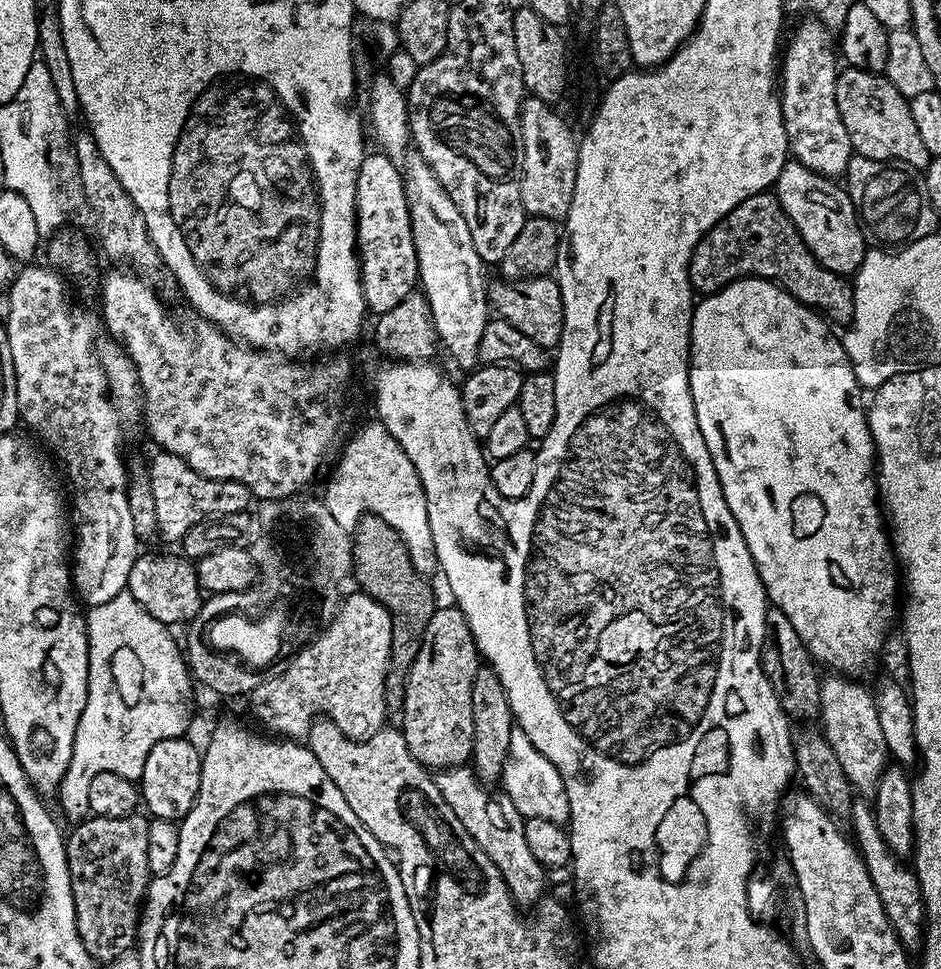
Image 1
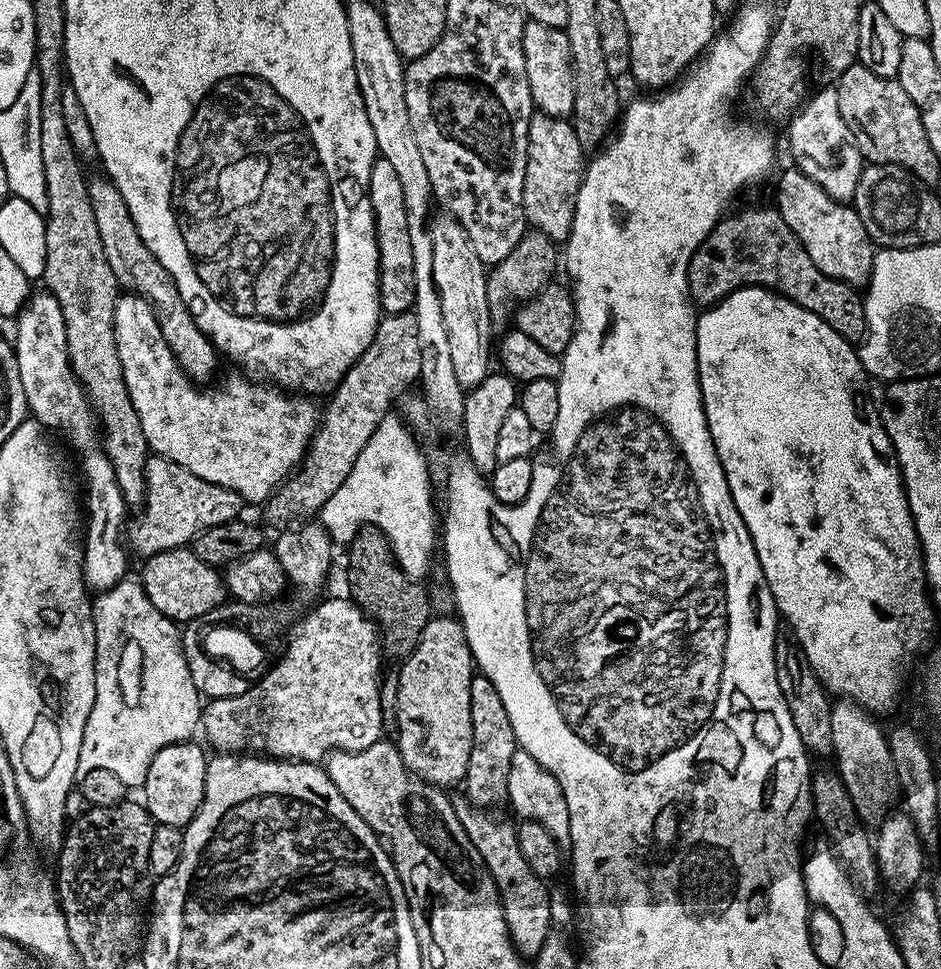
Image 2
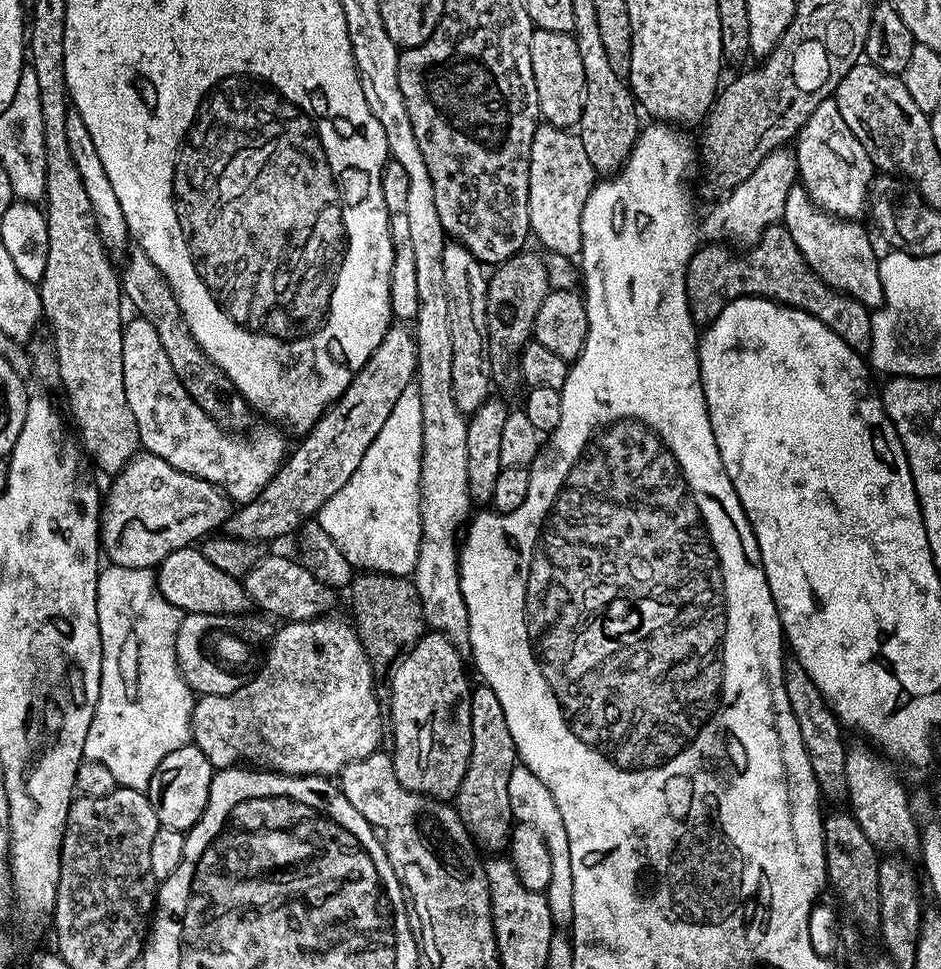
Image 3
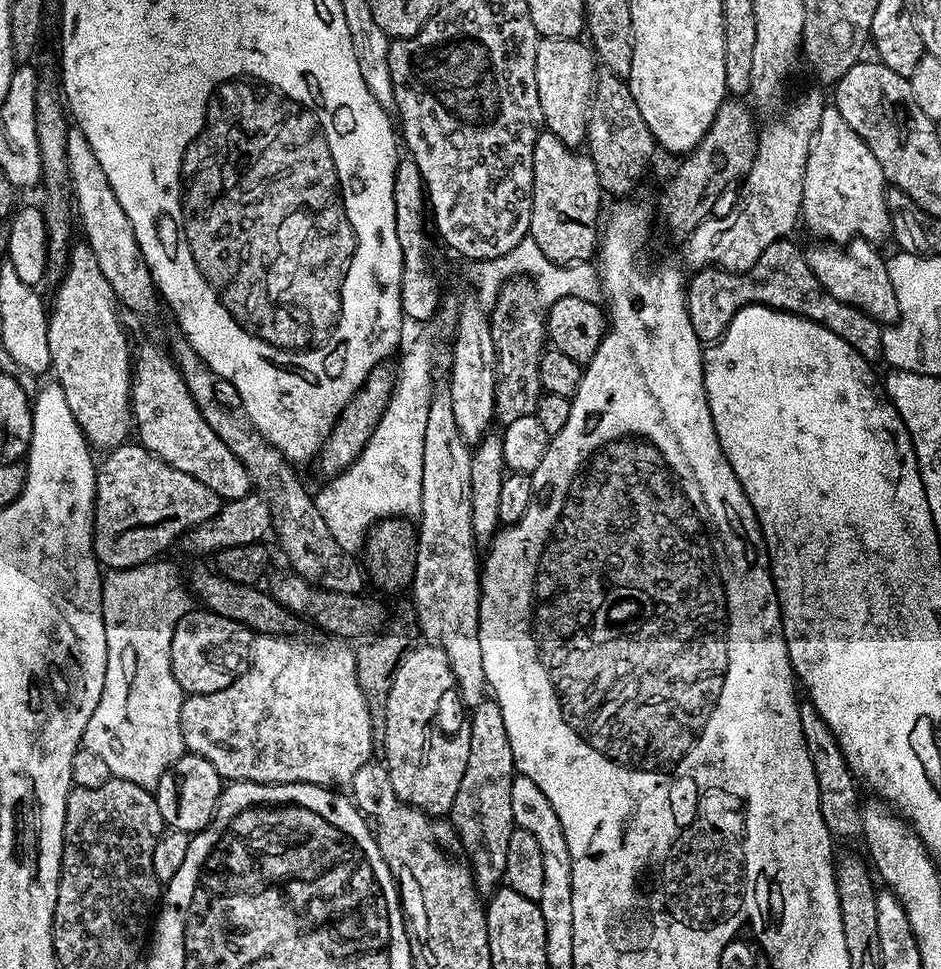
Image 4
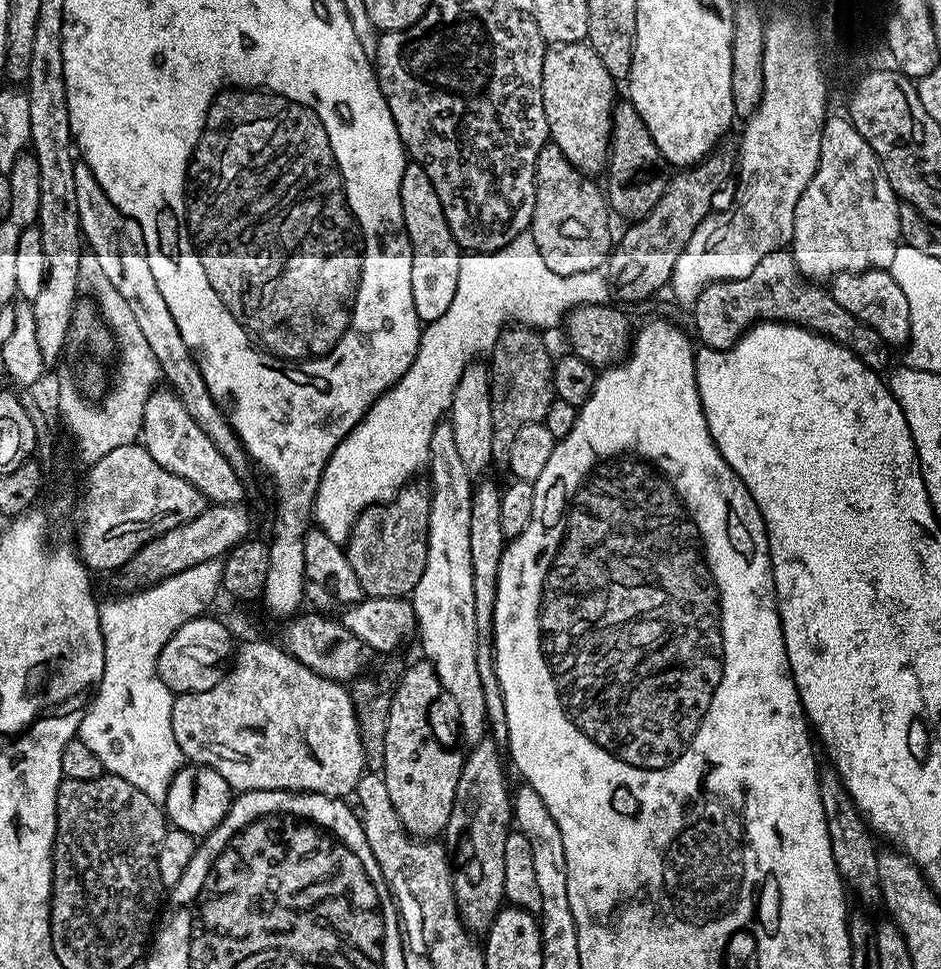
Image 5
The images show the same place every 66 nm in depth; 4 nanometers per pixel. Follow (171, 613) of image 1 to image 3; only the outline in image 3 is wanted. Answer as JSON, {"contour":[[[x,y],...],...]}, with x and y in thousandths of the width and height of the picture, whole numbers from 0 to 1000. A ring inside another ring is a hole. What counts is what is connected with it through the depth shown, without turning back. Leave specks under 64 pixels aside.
{"contour":[[[201,563],[193,568],[185,568],[165,587],[166,603],[170,606],[170,612],[192,633],[199,634],[227,634],[228,636],[259,636],[262,627],[269,626],[268,618],[261,613],[258,602],[252,595],[239,592],[232,588],[225,581],[217,575],[216,569],[211,564]]]}

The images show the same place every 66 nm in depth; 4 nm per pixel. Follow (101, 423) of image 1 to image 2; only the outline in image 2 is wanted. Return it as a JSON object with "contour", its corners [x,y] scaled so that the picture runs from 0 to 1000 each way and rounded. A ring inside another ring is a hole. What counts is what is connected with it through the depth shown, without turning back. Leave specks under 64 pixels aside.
{"contour":[[[43,299],[39,305],[38,302],[31,304],[30,313],[26,315],[17,332],[15,358],[19,386],[23,386],[23,402],[28,402],[30,424],[48,443],[55,445],[56,442],[65,446],[85,465],[85,487],[89,490],[87,508],[91,513],[89,601],[99,612],[105,613],[114,607],[120,607],[126,599],[133,598],[135,591],[132,589],[136,586],[137,571],[130,556],[134,545],[134,521],[125,506],[121,481],[117,481],[117,473],[109,461],[104,460],[104,434],[98,418],[94,416],[89,399],[77,385],[77,375],[72,373],[70,336],[62,310],[50,299]]]}

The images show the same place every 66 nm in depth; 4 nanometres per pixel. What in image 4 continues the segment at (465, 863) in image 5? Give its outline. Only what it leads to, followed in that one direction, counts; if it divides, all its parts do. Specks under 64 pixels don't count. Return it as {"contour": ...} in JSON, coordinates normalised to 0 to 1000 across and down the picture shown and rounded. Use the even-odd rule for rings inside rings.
{"contour":[[[515,720],[508,724],[508,729],[501,732],[499,739],[502,739],[502,744],[498,745],[497,751],[495,750],[495,759],[499,762],[499,782],[495,786],[495,799],[491,799],[491,808],[487,810],[487,820],[482,822],[482,832],[478,839],[478,849],[482,858],[485,858],[485,863],[490,869],[492,878],[495,880],[496,891],[502,898],[502,909],[506,911],[506,920],[511,923],[522,923],[532,915],[536,899],[538,898],[538,873],[542,873],[542,861],[545,854],[548,853],[546,836],[542,836],[542,811],[550,798],[548,796],[548,787],[546,786],[546,778],[542,774],[542,762],[538,757],[538,745],[533,745],[533,733],[529,729],[527,721]]]}

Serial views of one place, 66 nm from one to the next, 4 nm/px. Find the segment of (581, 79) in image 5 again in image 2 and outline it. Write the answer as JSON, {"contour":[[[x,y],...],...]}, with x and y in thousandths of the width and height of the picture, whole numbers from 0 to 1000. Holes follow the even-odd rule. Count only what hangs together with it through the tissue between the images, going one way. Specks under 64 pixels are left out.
{"contour":[[[561,21],[555,35],[555,52],[559,56],[559,80],[563,85],[566,108],[580,120],[607,121],[612,94],[606,39],[599,30],[579,27],[571,21]]]}

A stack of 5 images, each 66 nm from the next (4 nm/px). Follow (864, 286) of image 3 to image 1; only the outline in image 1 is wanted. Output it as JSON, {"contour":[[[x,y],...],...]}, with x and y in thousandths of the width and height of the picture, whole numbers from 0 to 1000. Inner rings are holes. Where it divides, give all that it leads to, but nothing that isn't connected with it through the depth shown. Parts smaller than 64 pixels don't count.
{"contour":[[[842,163],[827,180],[823,201],[831,217],[835,217],[840,229],[844,229],[846,240],[852,246],[852,250],[857,250],[861,262],[865,262],[865,266],[869,266],[869,270],[878,275],[878,279],[901,287],[916,275],[920,245],[918,236],[914,234],[908,208],[902,204],[901,195],[896,189],[889,188],[885,183],[869,180]]]}

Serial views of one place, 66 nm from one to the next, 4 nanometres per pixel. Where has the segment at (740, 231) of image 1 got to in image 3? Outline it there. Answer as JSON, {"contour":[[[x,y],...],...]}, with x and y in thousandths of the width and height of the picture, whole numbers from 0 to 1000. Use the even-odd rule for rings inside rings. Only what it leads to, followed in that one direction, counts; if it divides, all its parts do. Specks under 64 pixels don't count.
{"contour":[[[821,233],[809,241],[794,258],[779,258],[765,250],[752,250],[741,255],[729,275],[729,308],[735,331],[751,336],[776,312],[790,305],[809,305],[860,322],[869,332],[882,336],[903,361],[915,365],[927,362],[927,322],[898,301],[883,297],[852,266],[852,258],[844,254],[844,246],[832,234]]]}

